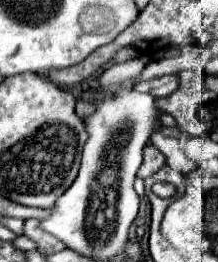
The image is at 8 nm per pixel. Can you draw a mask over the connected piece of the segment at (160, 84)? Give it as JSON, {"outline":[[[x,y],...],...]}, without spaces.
{"outline":[[[165,75],[165,77],[151,79],[151,81],[135,85],[137,91],[143,91],[143,93],[149,93],[149,95],[155,95],[155,97],[167,97],[167,95],[171,95],[171,91],[175,91],[175,87],[177,87],[175,75]]]}

